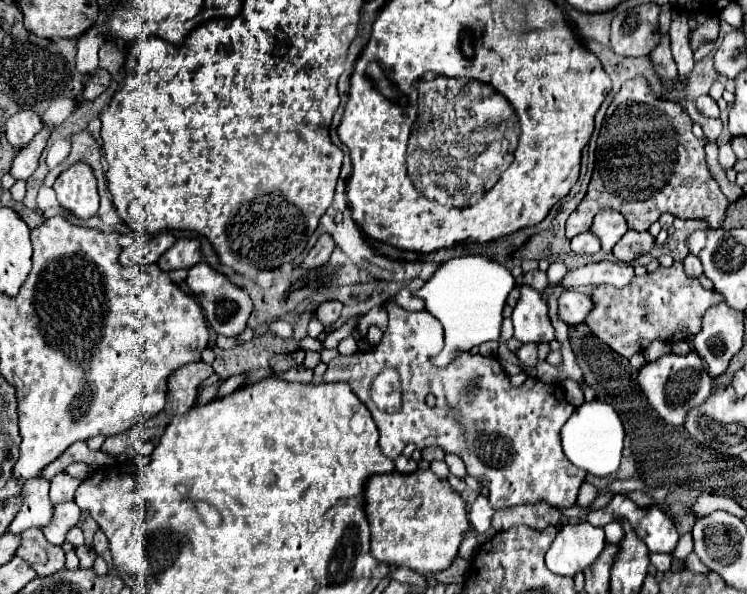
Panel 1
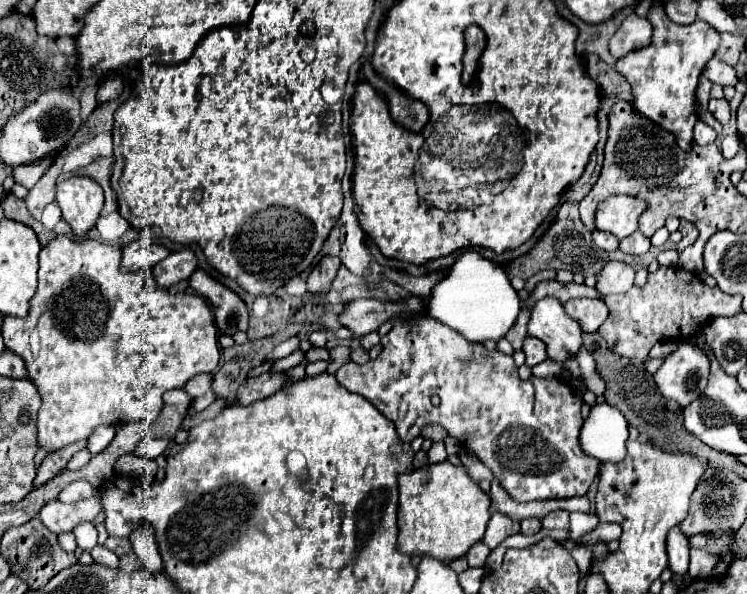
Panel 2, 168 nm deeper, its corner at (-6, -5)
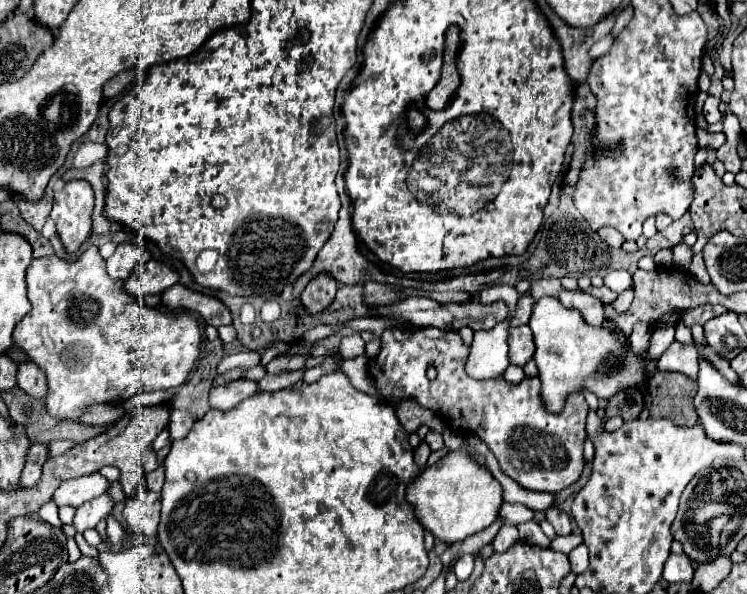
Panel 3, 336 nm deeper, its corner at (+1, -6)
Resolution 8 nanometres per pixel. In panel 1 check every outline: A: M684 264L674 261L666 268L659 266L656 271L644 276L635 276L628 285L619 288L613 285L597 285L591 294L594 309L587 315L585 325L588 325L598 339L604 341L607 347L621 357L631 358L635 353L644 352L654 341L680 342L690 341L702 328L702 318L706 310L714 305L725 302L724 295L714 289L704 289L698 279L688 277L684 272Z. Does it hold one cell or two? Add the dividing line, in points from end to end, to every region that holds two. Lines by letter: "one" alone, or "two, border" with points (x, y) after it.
A: one

